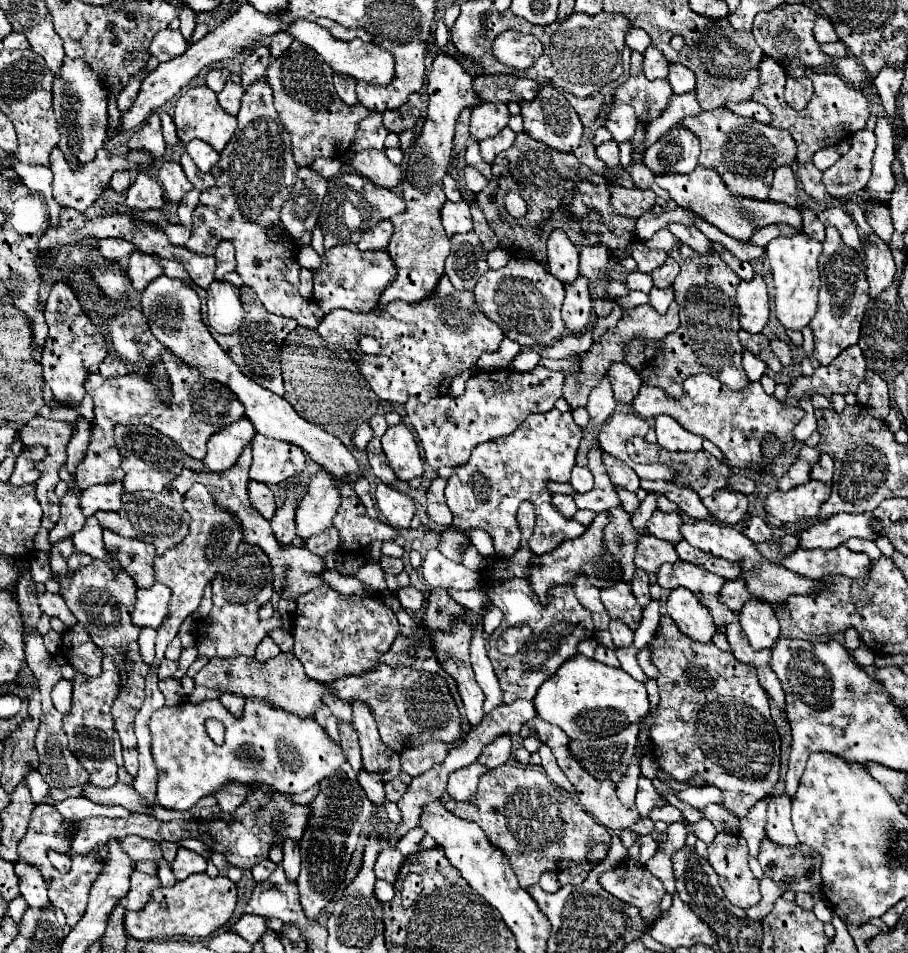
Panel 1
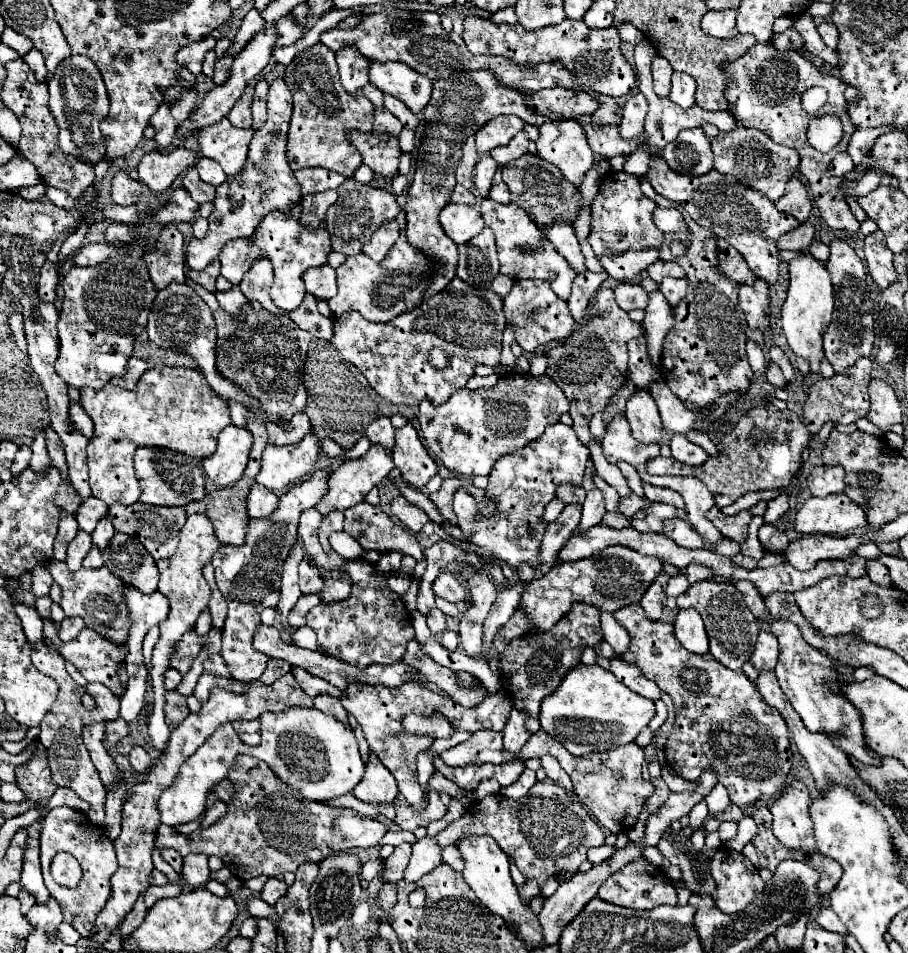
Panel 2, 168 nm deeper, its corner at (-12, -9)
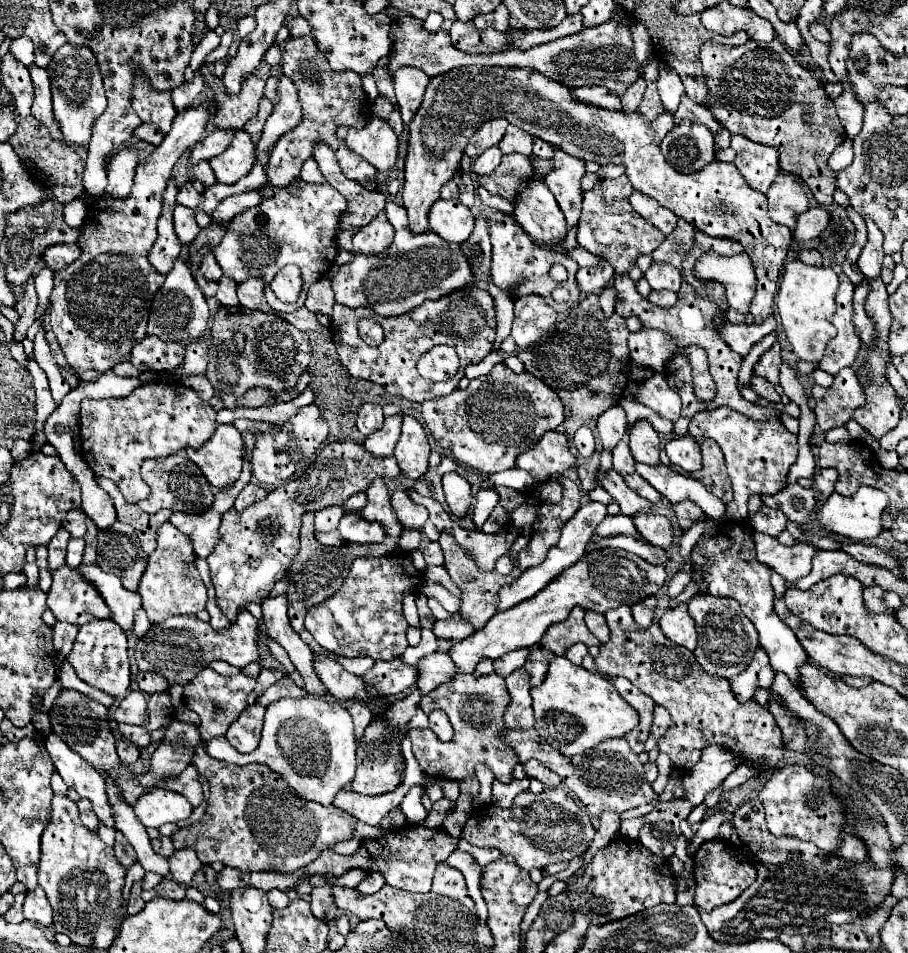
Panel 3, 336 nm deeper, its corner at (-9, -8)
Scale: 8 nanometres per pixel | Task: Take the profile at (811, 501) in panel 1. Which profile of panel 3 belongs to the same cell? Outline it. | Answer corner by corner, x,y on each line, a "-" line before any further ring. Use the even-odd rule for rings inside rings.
861,486
849,498
833,492
829,496
829,500
825,500
821,504
821,508
817,510
817,522
819,522
819,526
823,526
831,534
845,536
845,538
851,538
857,542
871,540
883,530
881,528
881,512
885,510
887,504
889,504
889,496
885,496
885,492
881,492
877,488
869,488
869,486

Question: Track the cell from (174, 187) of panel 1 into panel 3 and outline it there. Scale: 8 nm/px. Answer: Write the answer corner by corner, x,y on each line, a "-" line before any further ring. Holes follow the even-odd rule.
181,204
175,206
175,230
181,232
183,244
191,244
193,236
197,236
197,232
201,230
193,216
195,216
195,212
191,208
185,208

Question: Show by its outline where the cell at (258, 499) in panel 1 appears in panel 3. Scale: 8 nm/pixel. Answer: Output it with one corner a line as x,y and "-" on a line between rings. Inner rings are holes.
247,484
245,488
243,488
243,492
237,496
237,500
235,500
235,508
237,510
245,510
247,506
251,506
253,502
257,502
257,500
263,500
265,496
267,496
269,492
265,490
265,488
261,488
259,484

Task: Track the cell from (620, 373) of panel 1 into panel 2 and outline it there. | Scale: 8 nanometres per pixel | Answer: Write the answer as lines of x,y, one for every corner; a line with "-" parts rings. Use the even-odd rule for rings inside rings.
638,389
626,403
626,419
640,443
660,443
664,437
658,407
648,391

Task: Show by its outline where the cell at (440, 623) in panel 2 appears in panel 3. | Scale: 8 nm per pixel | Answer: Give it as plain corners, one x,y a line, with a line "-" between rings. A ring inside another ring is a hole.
449,618
449,620
435,620
433,632
437,638
451,638
451,640
463,640
471,636
475,630
465,618

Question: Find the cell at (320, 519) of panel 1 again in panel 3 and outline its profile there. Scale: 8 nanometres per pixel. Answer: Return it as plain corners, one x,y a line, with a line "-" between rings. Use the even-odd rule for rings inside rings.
399,414
399,416
385,418
383,428
365,438
363,448
365,448
369,454
377,456
377,458
387,458
387,456
391,456
397,440
399,440
399,434
401,434
401,420
403,420
401,414

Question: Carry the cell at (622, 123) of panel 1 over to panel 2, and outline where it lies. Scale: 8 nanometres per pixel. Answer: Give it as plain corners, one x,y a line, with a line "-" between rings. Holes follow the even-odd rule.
636,93
628,99
628,103
624,105
624,117
620,121
620,135
624,139
636,137
644,129
646,111
648,111
648,105
646,105
646,97
642,93

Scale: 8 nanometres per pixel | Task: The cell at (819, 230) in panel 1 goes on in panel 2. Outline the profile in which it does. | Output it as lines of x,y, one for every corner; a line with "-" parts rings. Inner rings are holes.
814,241
814,243
808,247
808,251
810,251
810,255
816,257
818,261
828,261
828,257
830,257
828,245
824,245
824,243
820,243
820,241

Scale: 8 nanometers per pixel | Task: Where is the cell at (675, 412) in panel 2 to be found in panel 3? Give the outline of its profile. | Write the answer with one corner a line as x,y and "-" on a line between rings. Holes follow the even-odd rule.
653,374
649,380
645,380
637,392
637,400
655,410
659,416
669,418
671,422
679,420
679,408
681,400
677,392
673,392
665,380
663,374

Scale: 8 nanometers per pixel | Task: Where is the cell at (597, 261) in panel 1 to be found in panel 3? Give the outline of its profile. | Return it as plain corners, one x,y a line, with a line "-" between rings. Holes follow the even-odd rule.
627,176
615,180
599,180
589,192
583,194
583,210
579,220
577,242
585,250
603,256
617,274
629,274
641,254
651,254
663,240
665,234
641,218
629,204
633,184

